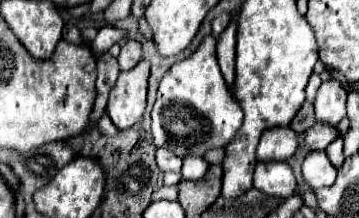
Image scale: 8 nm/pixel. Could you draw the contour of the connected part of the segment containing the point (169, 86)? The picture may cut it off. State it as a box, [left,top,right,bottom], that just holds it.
[152,36,244,158]

